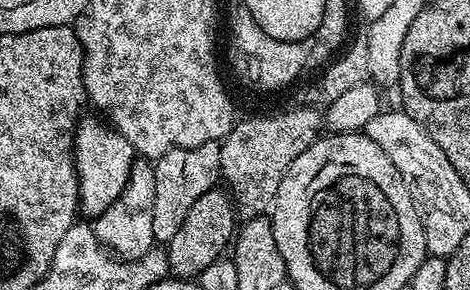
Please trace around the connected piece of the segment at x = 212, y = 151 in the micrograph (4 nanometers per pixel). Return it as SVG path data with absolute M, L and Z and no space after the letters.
M206 142L193 148L175 148L154 160L154 238L167 242L178 234L182 222L190 214L190 206L206 194L206 190L217 187L220 174L220 144Z

